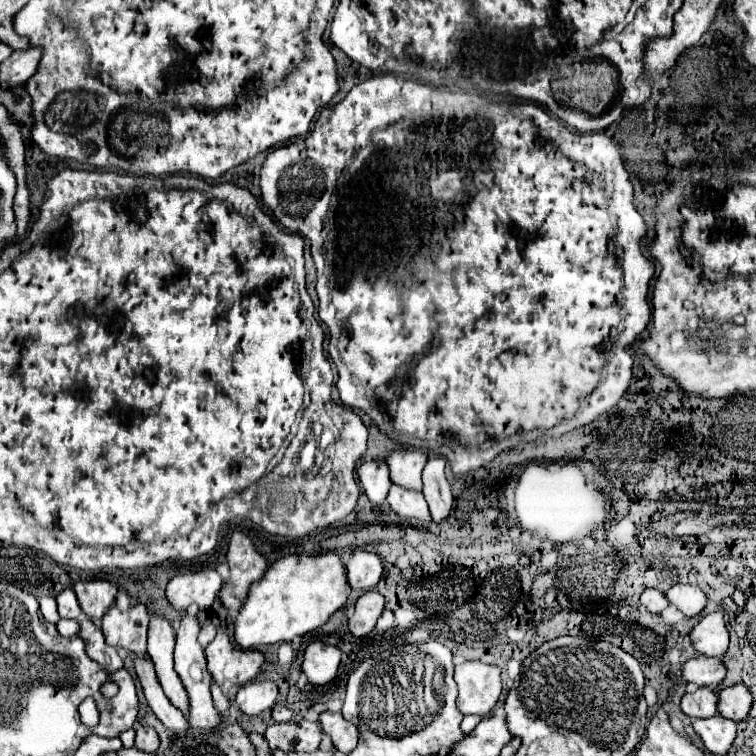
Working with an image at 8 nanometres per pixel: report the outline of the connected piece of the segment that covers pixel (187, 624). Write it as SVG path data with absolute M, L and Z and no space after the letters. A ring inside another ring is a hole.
M184 614L180 620L180 626L176 630L176 652L174 652L176 672L178 672L180 680L184 682L184 688L188 690L188 696L190 696L190 714L188 714L190 726L208 730L208 732L220 732L222 714L212 704L212 696L210 696L212 676L206 668L206 656L204 656L204 648L198 642L198 632L200 632L200 624L198 624L196 614Z

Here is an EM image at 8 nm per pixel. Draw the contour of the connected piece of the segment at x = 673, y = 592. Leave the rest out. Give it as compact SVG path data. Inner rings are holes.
M674 584L670 590L666 590L666 598L676 604L686 616L696 616L706 606L706 594L698 586Z

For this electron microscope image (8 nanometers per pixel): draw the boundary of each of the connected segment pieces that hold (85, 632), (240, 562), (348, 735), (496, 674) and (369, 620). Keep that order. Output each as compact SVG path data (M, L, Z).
M82 614L78 620L80 620L80 638L84 638L86 642L86 654L102 668L106 668L106 672L120 670L122 658L118 656L118 650L114 646L106 644L102 630L98 630L86 614Z
M234 530L226 552L230 577L220 590L220 600L235 620L252 583L259 581L268 569L268 560L256 550L254 542L242 532Z
M322 712L320 714L320 726L322 730L332 738L332 744L338 752L348 754L358 744L358 728L344 720L340 712Z
M464 662L456 666L458 710L462 714L488 716L502 692L500 668L482 662Z
M374 590L364 592L356 600L354 614L348 620L348 628L350 628L352 636L356 636L356 638L366 636L374 628L382 610L384 610L384 596L380 592L374 592Z

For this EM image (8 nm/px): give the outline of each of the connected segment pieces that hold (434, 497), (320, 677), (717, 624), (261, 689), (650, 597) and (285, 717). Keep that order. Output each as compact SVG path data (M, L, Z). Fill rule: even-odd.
M432 456L428 458L428 464L424 466L422 472L422 480L424 480L422 492L426 496L434 522L442 522L452 508L452 490L444 474L444 464L446 464L444 458Z
M320 640L310 642L304 652L302 672L306 674L310 684L316 684L316 686L328 684L330 680L334 680L338 672L340 658L342 658L342 652L336 646L324 644Z
M722 612L706 614L690 632L692 646L696 652L706 656L722 658L728 650L728 630Z
M256 680L238 688L236 702L240 704L240 710L244 714L256 716L270 710L276 704L276 696L278 696L278 688L274 682Z
M646 588L646 590L642 592L642 596L640 596L640 602L642 602L650 612L654 612L654 614L662 612L662 610L668 606L668 600L664 598L664 592L660 592L660 590L656 590L656 588Z
M276 704L272 710L270 710L270 716L276 720L276 722L288 722L292 718L292 710L284 704Z

